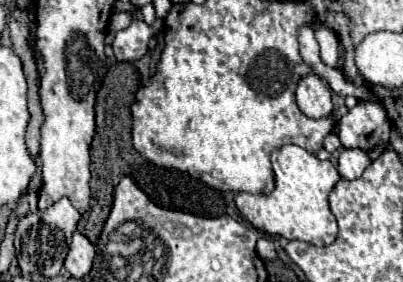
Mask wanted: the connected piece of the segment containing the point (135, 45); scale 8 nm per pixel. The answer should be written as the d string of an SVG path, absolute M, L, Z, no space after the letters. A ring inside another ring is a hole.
M132 20L132 24L120 32L116 32L116 38L112 42L114 56L118 60L136 62L148 52L148 38L152 36L154 28L150 28L142 20Z

